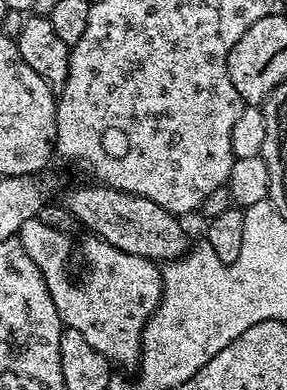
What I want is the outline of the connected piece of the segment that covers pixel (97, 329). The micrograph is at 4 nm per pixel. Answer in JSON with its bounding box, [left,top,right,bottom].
[16,218,162,369]

